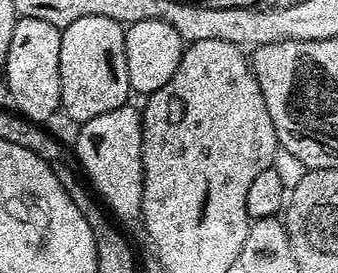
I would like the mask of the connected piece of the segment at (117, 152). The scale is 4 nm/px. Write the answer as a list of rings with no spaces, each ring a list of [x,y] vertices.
[[[132,105],[110,109],[110,113],[101,113],[99,117],[79,124],[77,131],[80,132],[76,135],[76,155],[80,158],[79,170],[83,172],[86,179],[86,174],[88,174],[87,182],[91,190],[99,196],[103,206],[121,224],[128,223],[131,219],[139,220],[142,209],[144,170],[142,169],[142,121],[140,117],[141,112],[137,108],[135,111]]]

